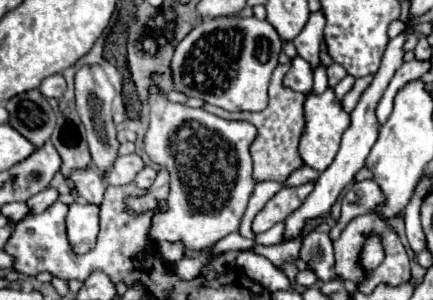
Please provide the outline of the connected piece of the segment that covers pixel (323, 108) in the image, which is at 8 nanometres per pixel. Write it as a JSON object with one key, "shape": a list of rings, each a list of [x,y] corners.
{"shape":[[[326,88],[322,94],[314,94],[312,90],[306,94],[306,102],[304,102],[304,132],[300,136],[300,146],[298,152],[304,160],[306,166],[324,172],[324,168],[328,168],[328,164],[332,164],[334,156],[336,156],[336,148],[340,146],[342,134],[350,124],[350,114],[342,108],[342,100],[336,98],[334,88]]]}

